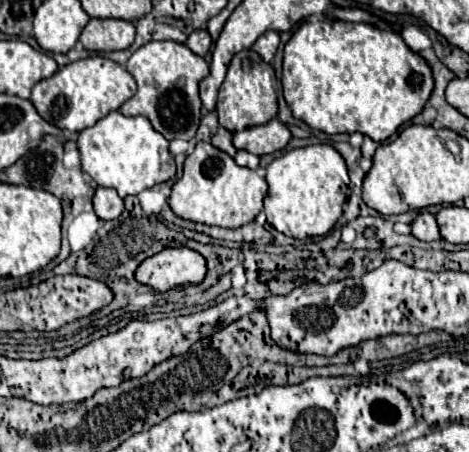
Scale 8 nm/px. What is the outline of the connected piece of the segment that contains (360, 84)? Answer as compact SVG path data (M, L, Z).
M305 21L285 45L283 55L283 95L293 117L323 133L363 133L373 141L389 139L403 123L413 119L425 107L431 91L431 69L421 55L411 51L395 31L379 31L371 23L347 21Z

